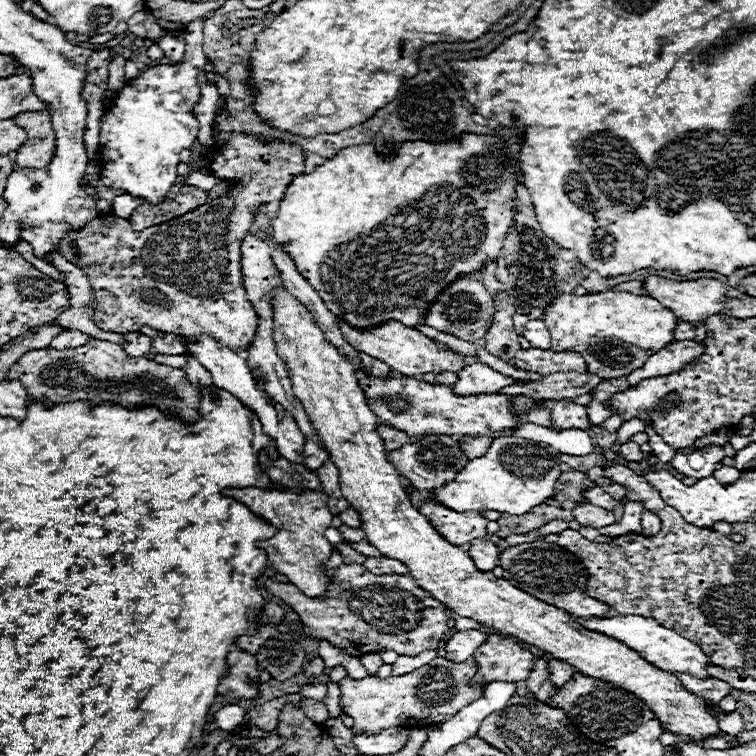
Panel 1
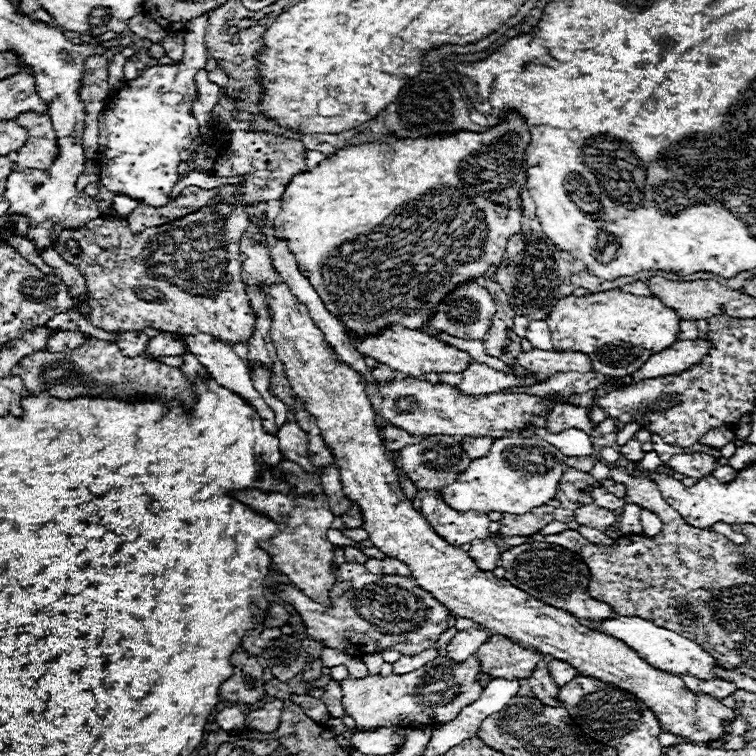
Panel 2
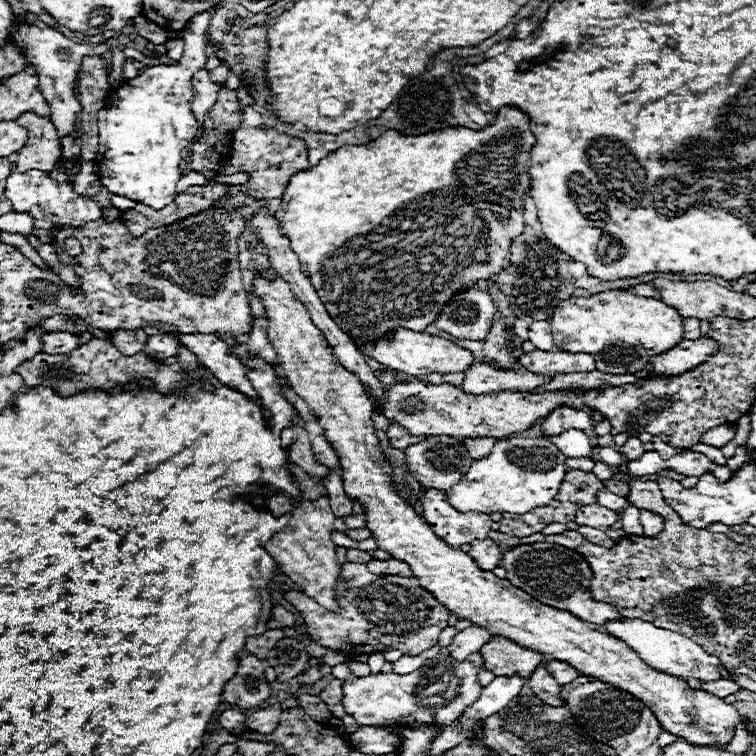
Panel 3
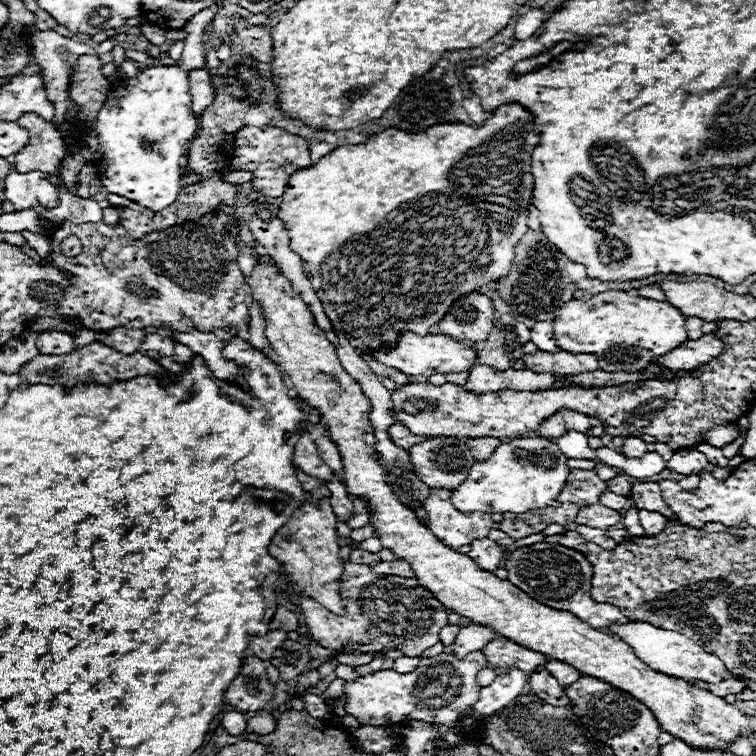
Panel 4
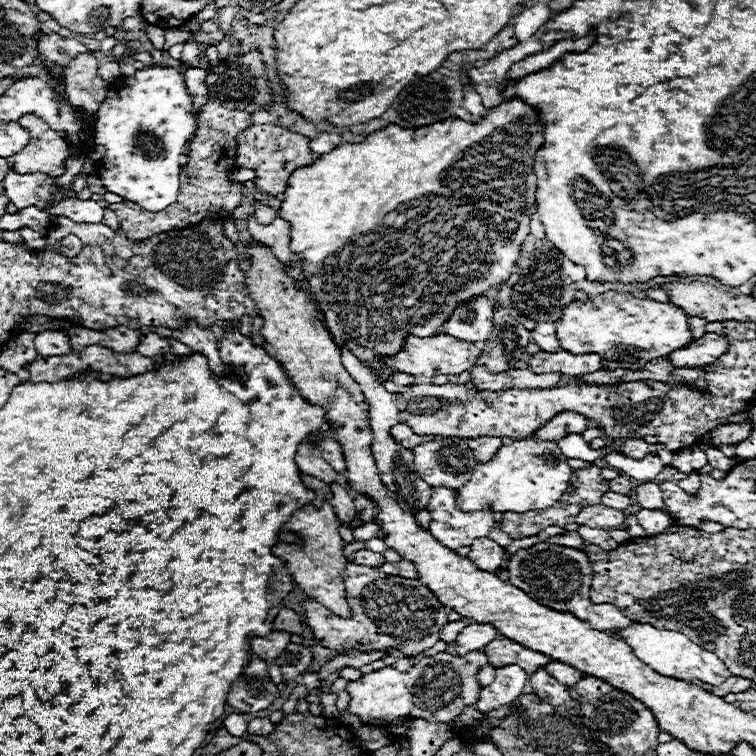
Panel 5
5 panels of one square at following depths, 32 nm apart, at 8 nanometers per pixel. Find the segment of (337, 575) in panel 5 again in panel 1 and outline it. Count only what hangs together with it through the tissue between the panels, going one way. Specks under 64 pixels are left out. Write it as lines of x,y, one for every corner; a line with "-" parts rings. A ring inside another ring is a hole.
242,488
222,492
242,504
246,504
254,514
270,520
278,532
270,540
260,540
258,548
268,554
272,568
284,574
298,590
310,598
326,598
326,588
330,578
326,576
324,562
332,556
332,544
326,540
324,532
330,528
332,514
328,512
328,496
324,492
306,490
302,494
280,492
280,490
260,490
260,488

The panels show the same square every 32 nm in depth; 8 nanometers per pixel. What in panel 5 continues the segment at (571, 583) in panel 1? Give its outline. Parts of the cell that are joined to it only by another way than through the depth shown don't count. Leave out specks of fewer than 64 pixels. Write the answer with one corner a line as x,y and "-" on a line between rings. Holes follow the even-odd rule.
538,542
532,548
520,550
510,556
506,562
506,570
510,574
510,584
524,590
538,604
548,606
558,612
570,612
582,622
588,622
592,628
600,632
612,632
618,628
628,628
634,620
628,620
616,606
612,604
592,604
590,602
590,582
592,582
592,566
586,550
566,548
548,542

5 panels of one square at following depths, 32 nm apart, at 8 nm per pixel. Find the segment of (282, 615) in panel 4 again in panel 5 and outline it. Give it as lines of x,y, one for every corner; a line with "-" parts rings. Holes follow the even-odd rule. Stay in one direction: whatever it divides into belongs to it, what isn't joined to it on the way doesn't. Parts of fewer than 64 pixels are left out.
282,608
280,614
276,616
272,628
274,630
286,630
290,634
302,634
302,620
300,620
300,616
294,610

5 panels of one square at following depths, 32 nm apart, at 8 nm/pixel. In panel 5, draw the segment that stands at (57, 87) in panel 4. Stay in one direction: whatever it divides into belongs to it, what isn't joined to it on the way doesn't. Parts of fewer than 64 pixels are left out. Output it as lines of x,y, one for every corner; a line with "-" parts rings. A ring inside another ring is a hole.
42,34
38,40
38,50
40,50
40,58
44,60
44,66
48,66
54,74
58,74
60,66
68,64
76,54
88,52
80,42
60,38
58,34

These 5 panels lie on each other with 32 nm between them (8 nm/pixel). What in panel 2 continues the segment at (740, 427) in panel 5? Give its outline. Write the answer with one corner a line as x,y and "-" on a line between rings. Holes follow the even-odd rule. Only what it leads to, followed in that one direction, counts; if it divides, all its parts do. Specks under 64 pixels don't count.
722,426
722,428
714,428
710,432
706,432
706,436
702,436
702,440
698,440
700,444
706,446
714,446
714,448
722,448
724,444
728,444
734,438
734,430
730,426

